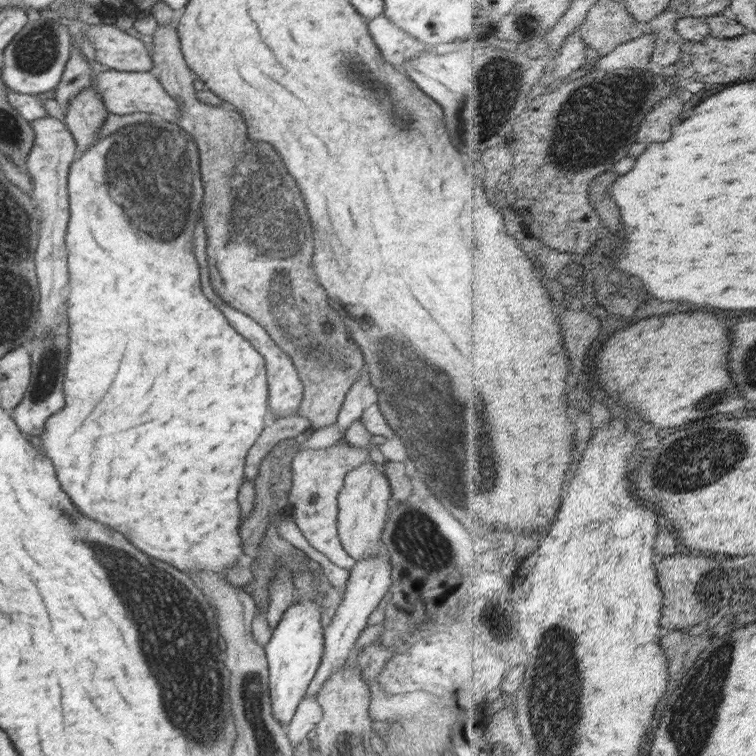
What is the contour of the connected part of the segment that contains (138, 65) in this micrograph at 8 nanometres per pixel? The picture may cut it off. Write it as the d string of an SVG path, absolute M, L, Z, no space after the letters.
M114 24L90 25L85 38L90 40L96 60L104 68L120 72L152 71L153 59L144 43Z

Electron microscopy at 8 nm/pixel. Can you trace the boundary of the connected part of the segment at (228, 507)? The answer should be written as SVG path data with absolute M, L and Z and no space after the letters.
M155 115L151 121L126 126L98 140L70 166L67 178L70 216L65 234L70 274L70 300L66 300L70 304L66 310L70 322L70 345L63 382L65 406L45 422L40 435L42 445L38 449L51 460L62 490L84 516L116 528L144 554L168 562L186 574L195 570L211 570L225 575L228 568L240 565L238 556L245 554L239 535L243 514L236 498L238 488L244 482L246 454L260 436L264 416L268 414L268 382L264 358L228 324L226 315L204 295L200 285L200 266L194 258L194 214L198 214L203 198L198 143L176 122L160 117Z

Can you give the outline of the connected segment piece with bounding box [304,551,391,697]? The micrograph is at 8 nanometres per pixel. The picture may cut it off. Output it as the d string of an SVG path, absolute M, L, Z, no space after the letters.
M386 551L379 554L373 554L368 558L356 560L355 565L350 569L347 586L344 588L344 599L338 601L338 610L332 618L330 625L324 628L324 648L321 664L314 676L314 679L308 685L305 696L316 696L322 690L323 684L342 669L346 659L353 654L354 645L357 643L361 632L366 628L370 614L376 611L378 605L384 598L384 594L389 591L391 585L391 568L386 562Z

